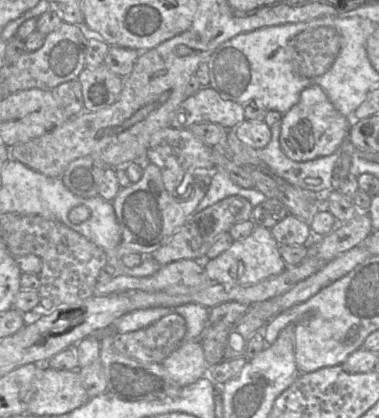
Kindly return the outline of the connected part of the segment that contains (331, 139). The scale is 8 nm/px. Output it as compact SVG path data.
M316 84L306 87L299 101L283 114L280 146L284 154L295 162L305 162L337 152L348 141L353 118L340 113L326 92Z

